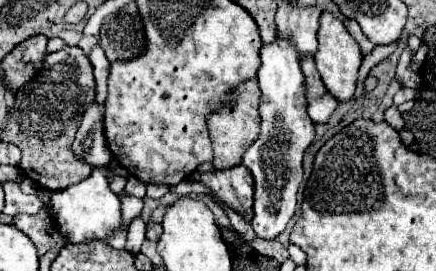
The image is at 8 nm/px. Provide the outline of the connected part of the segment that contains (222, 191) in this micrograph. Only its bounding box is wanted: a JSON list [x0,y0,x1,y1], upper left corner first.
[192,166,254,222]

